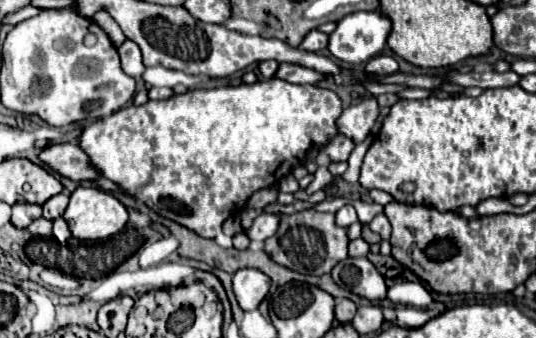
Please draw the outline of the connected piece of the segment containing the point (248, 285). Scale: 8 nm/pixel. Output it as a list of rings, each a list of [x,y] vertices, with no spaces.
[[[243,268],[233,274],[233,292],[243,310],[255,310],[269,292],[269,276],[255,268]]]

